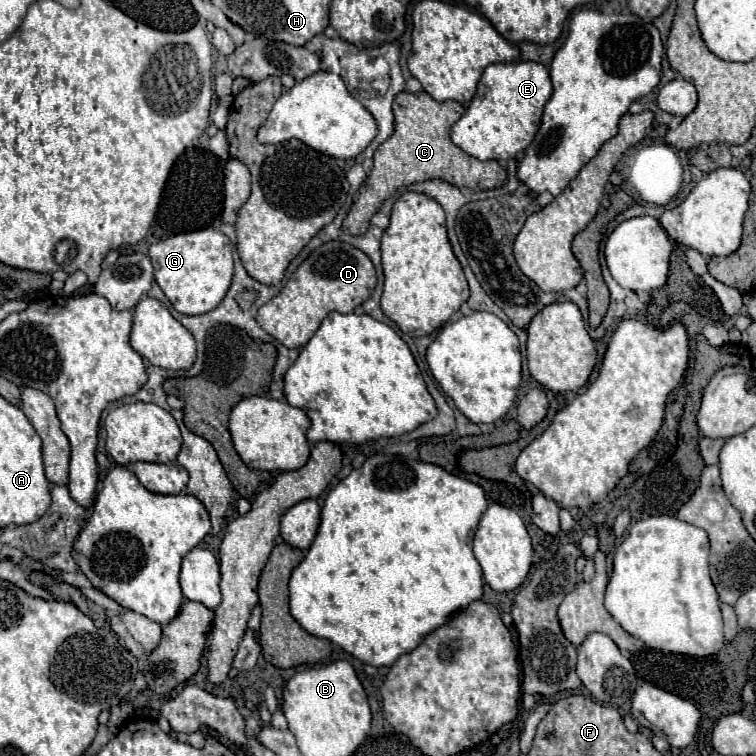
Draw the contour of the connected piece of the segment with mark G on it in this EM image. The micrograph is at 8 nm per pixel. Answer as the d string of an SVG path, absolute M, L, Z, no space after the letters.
M204 228L196 232L176 234L152 244L148 256L152 260L154 278L158 286L172 302L174 310L180 314L190 316L206 314L214 310L228 292L234 262L232 262L232 244L222 232Z

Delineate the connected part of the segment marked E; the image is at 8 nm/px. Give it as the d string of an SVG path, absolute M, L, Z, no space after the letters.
M538 62L490 64L480 82L476 96L468 104L462 118L450 128L452 142L478 160L510 160L532 142L544 104L552 94L548 70Z

